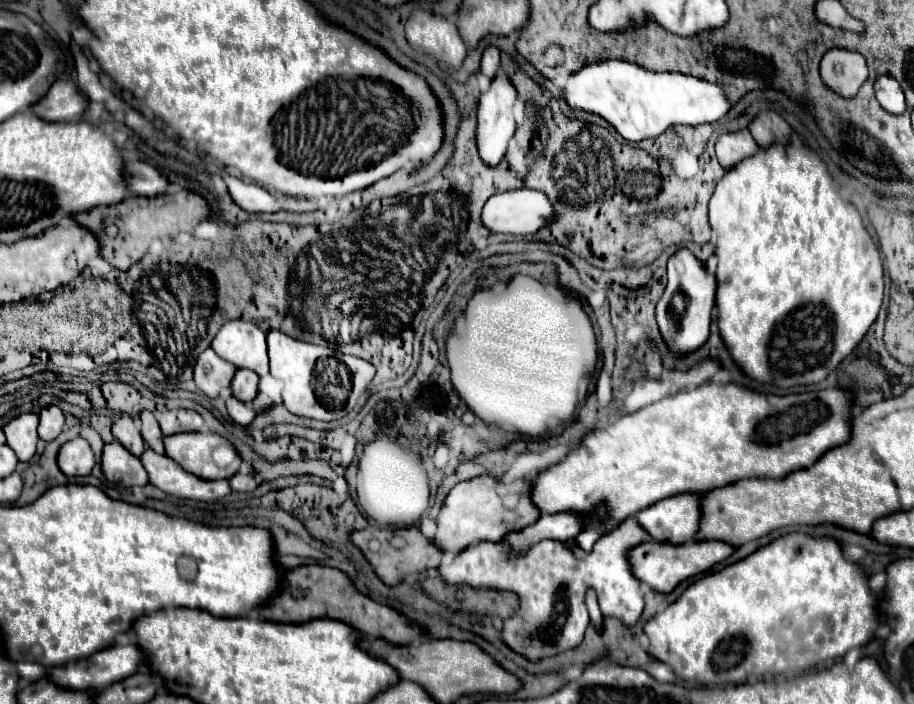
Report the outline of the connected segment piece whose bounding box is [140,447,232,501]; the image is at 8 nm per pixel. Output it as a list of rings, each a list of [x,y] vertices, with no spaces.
[[[146,449],[140,457],[144,463],[150,483],[182,499],[198,499],[198,501],[218,501],[232,493],[228,479],[200,479],[188,471],[184,471],[174,459],[168,455],[160,455],[154,449]]]

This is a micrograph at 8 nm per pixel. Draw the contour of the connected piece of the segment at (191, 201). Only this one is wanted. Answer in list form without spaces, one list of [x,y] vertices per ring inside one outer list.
[[[172,189],[160,197],[126,197],[122,203],[106,209],[90,209],[82,215],[74,215],[76,221],[84,227],[90,227],[102,239],[102,257],[114,267],[126,271],[134,263],[138,263],[146,253],[154,239],[174,235],[174,233],[192,233],[196,225],[208,221],[212,215],[210,203],[194,191],[188,189]]]

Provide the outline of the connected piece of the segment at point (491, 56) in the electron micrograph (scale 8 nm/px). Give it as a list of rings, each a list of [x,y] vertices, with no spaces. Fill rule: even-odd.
[[[488,45],[488,47],[484,49],[480,69],[482,69],[482,73],[484,73],[488,79],[492,79],[492,77],[498,73],[498,69],[500,69],[500,51],[498,51],[494,45]]]

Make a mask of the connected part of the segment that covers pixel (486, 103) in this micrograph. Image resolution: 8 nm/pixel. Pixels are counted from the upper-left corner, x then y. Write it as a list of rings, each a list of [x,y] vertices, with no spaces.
[[[498,73],[492,83],[490,83],[490,89],[486,93],[482,93],[480,101],[478,101],[478,151],[482,155],[482,161],[494,165],[494,163],[500,163],[500,159],[504,157],[506,153],[506,147],[508,147],[508,141],[512,139],[514,135],[514,103],[518,99],[518,93],[516,93],[516,87],[514,83],[510,81],[508,75],[504,73]]]

